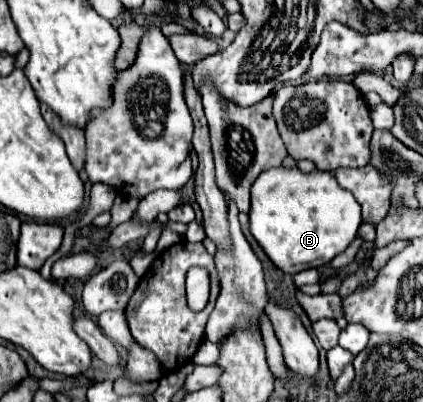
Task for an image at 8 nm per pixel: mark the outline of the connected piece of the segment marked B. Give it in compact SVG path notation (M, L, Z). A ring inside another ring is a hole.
M275 167L275 169L261 173L257 181L253 183L249 223L251 223L253 237L263 247L267 257L283 273L295 275L299 271L331 263L333 257L337 257L349 247L349 243L355 239L357 229L361 225L361 205L355 201L355 197L347 189L341 189L333 173L319 171L319 169L311 173L301 173L297 167L293 169Z

